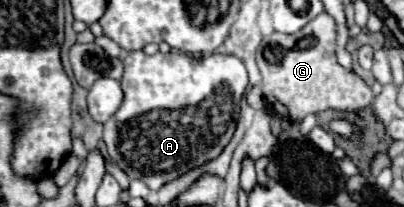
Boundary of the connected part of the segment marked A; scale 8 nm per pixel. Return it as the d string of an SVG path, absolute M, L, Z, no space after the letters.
M229 32L219 46L218 51L224 54L187 54L170 50L167 54L153 54L147 56L141 50L129 52L129 56L123 60L123 104L119 110L111 116L111 120L105 122L103 140L107 144L109 156L115 158L117 166L129 176L143 180L151 190L159 190L165 182L179 178L187 170L215 158L223 146L231 140L235 132L235 120L239 116L239 102L245 92L247 70L243 62L233 54L233 40L229 38Z

